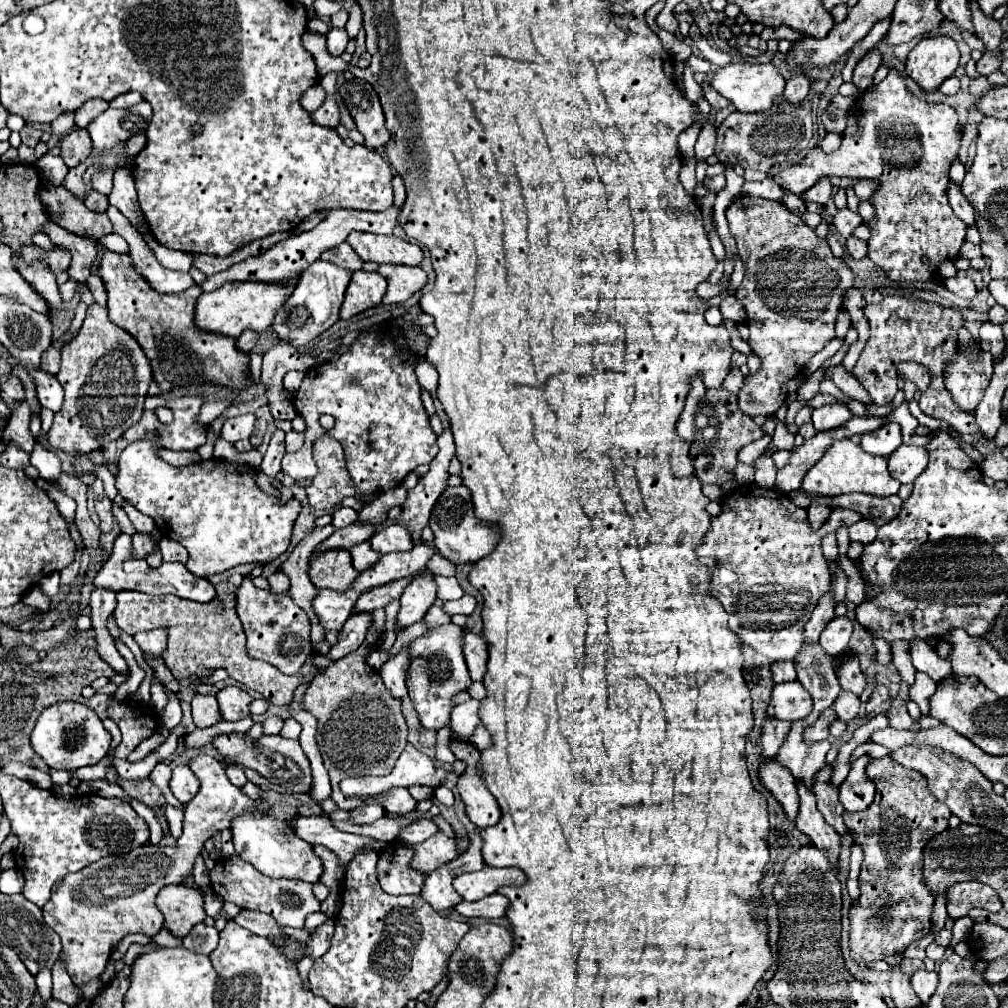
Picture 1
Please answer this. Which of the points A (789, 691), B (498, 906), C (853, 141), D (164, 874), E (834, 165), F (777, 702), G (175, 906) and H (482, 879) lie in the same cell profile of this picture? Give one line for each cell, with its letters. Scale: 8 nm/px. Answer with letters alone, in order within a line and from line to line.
A F
B
C E
D
G
H

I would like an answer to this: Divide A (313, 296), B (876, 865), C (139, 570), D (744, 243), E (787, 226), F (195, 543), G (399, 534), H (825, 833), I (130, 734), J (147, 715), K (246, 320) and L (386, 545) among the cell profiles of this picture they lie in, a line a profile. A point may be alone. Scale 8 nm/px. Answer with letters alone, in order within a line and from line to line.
A
B
C
D E
F
G L
H
I J
K

